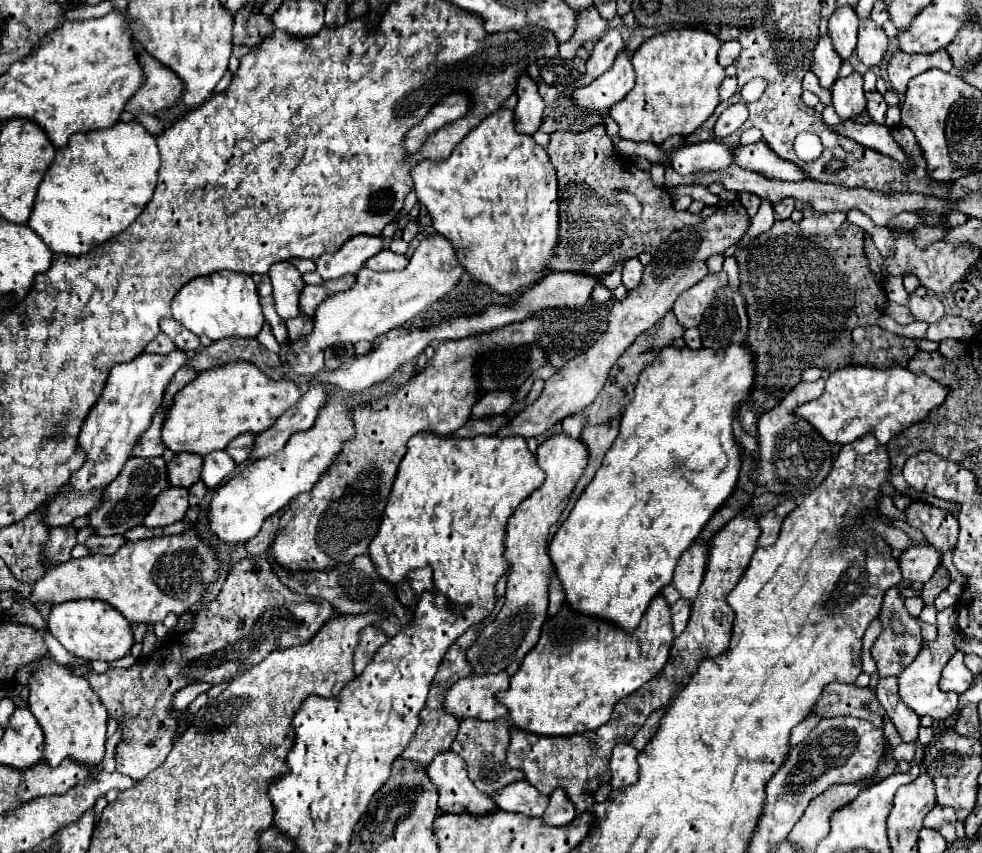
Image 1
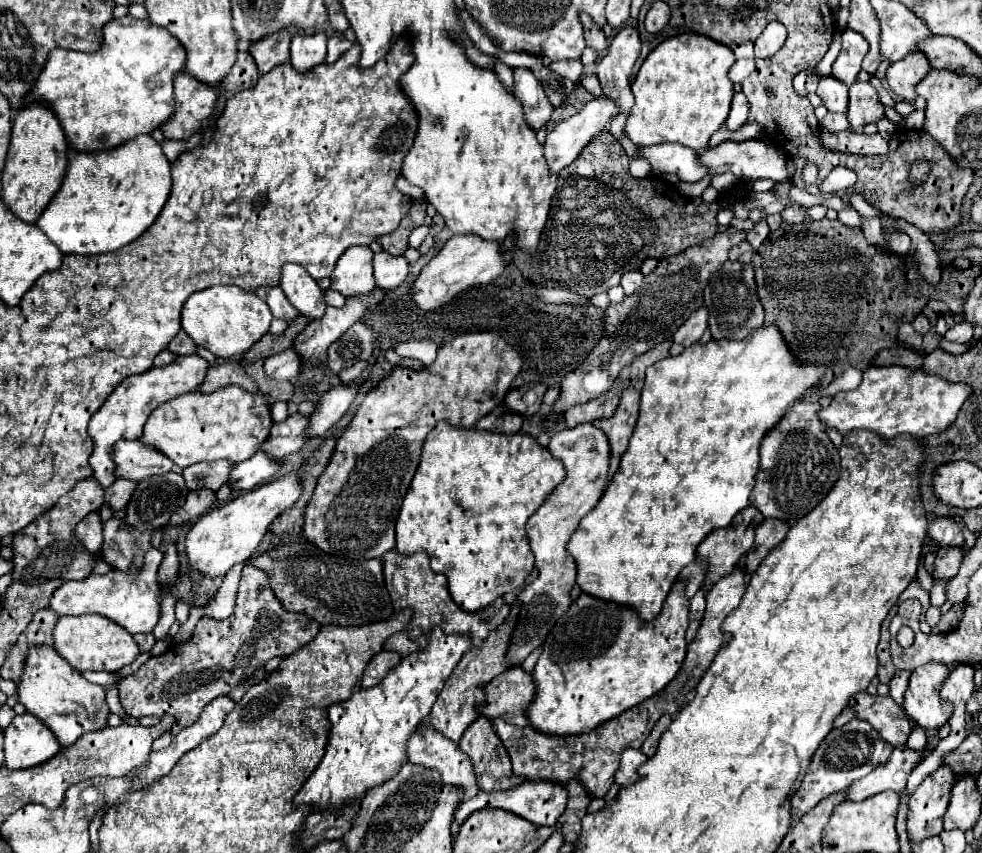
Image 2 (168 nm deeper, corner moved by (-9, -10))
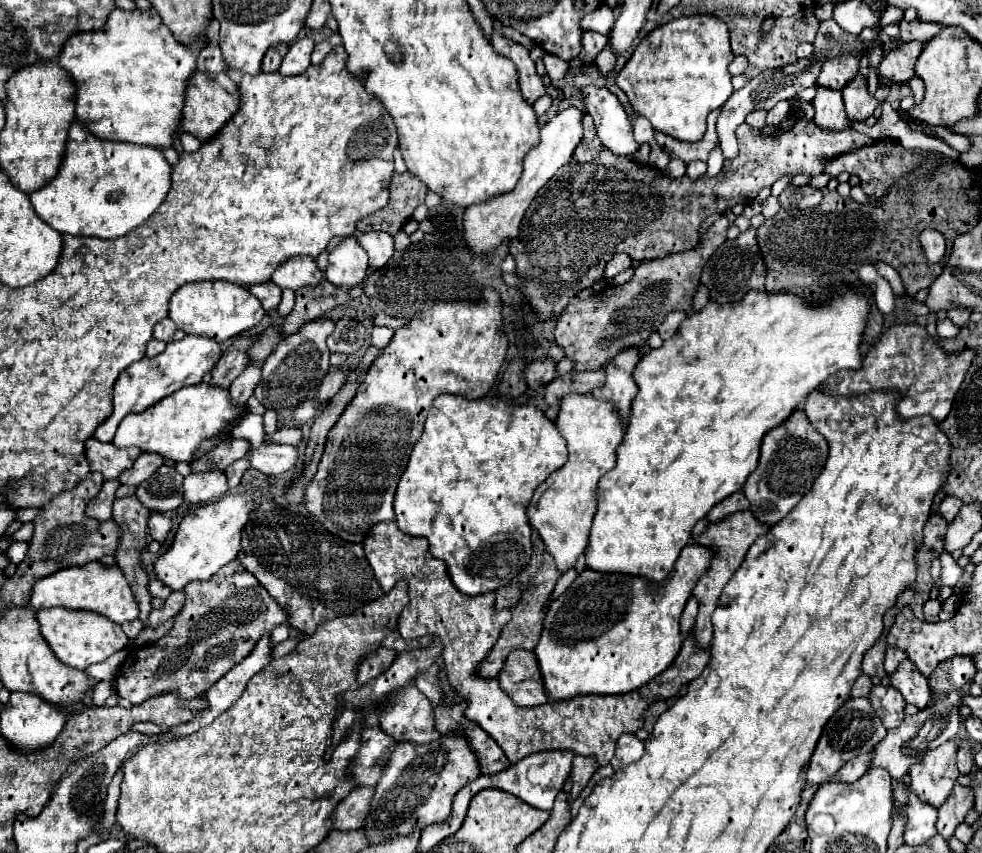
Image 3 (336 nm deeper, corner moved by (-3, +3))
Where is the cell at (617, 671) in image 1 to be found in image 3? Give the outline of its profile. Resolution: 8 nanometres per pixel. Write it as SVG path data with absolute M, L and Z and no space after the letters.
M688 544L680 552L670 576L660 584L652 584L644 578L628 574L600 574L584 570L572 582L572 586L548 606L542 622L542 636L534 648L548 700L564 702L588 694L626 694L638 686L648 684L654 676L664 672L680 652L680 614L696 586L696 580L708 570L710 556L712 552L708 548L700 544Z

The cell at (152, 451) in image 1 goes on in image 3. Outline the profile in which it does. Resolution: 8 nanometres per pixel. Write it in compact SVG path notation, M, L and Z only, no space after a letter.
M94 438L86 440L86 458L90 468L100 472L104 480L114 480L122 470L130 468L140 454L142 450L138 448L116 448L112 442L98 442Z

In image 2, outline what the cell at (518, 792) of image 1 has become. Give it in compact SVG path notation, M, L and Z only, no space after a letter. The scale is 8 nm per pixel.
M524 781L516 789L492 791L492 793L486 793L486 791L476 793L476 797L472 797L472 801L464 801L462 807L458 807L458 811L456 811L456 823L460 827L468 819L470 813L486 809L486 807L492 807L492 809L496 807L496 809L506 809L510 813L516 813L516 815L528 819L530 823L550 825L552 827L552 825L558 823L558 817L564 813L566 799L568 799L568 791L566 791L564 785L556 785L552 781Z

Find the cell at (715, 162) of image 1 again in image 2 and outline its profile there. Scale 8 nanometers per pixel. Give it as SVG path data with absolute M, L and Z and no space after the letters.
M660 143L648 149L638 147L638 157L646 159L652 165L652 175L676 173L682 181L688 183L694 183L704 175L708 175L708 167L700 165L698 155L684 145Z

